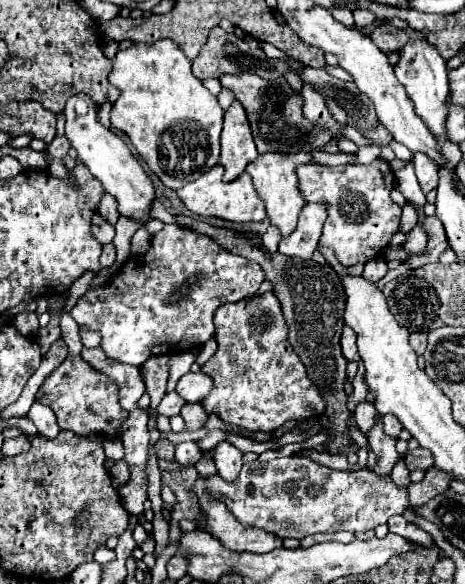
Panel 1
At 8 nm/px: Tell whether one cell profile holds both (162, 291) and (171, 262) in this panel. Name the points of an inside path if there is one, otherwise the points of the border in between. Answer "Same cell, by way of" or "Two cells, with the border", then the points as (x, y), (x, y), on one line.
Same cell, by way of (175, 280)

